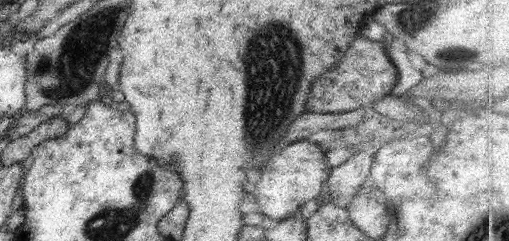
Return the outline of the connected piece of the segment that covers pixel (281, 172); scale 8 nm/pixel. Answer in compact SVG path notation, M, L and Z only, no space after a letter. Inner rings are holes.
M307 139L273 152L262 170L260 181L250 190L249 196L256 200L260 213L268 223L282 221L292 214L300 213L300 208L312 198L319 200L323 182L328 178L325 154L318 144Z

